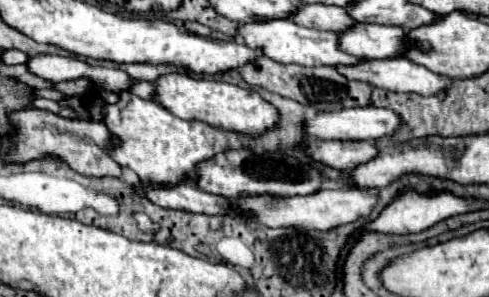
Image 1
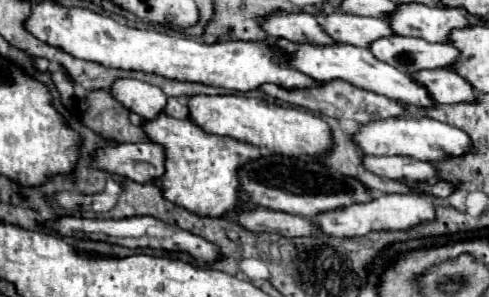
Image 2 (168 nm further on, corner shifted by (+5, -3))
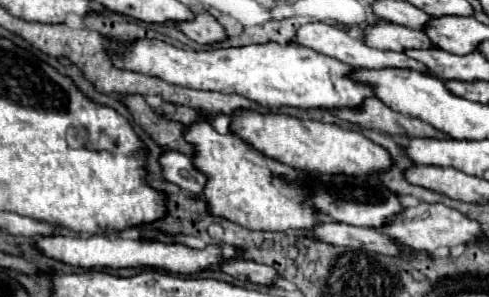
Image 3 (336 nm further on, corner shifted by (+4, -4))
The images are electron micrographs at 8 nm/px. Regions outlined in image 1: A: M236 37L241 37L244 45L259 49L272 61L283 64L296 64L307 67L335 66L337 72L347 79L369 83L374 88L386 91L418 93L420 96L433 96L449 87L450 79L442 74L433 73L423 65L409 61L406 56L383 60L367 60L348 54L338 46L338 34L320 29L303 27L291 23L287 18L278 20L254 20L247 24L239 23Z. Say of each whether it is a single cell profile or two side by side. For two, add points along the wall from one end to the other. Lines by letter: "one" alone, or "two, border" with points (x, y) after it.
A: two, border (360, 58), (357, 63), (339, 63), (335, 66)

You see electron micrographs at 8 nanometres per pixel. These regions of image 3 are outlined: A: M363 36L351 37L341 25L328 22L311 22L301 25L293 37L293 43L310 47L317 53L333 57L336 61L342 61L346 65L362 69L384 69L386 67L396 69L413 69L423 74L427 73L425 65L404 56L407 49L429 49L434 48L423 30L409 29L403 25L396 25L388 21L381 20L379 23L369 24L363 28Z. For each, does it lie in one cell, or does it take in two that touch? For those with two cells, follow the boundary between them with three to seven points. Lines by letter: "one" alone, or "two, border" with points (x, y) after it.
A: two, border (362, 38), (367, 45), (374, 48), (403, 52)

